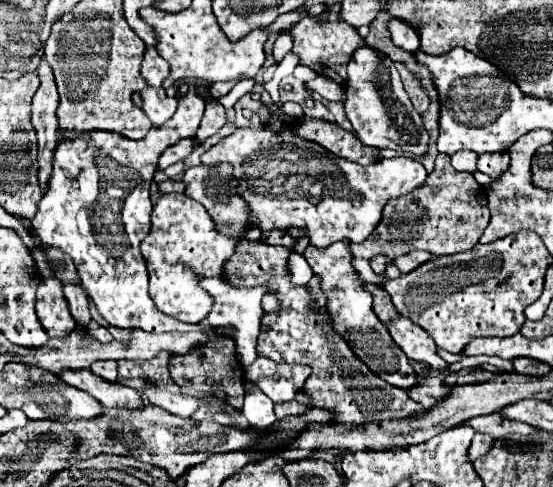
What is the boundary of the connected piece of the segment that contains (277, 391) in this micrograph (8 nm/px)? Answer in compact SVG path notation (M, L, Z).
M257 357L247 369L245 379L251 383L257 383L261 391L273 401L273 403L285 403L295 399L295 393L301 391L305 379L309 377L309 367L297 365L277 365L267 357Z

